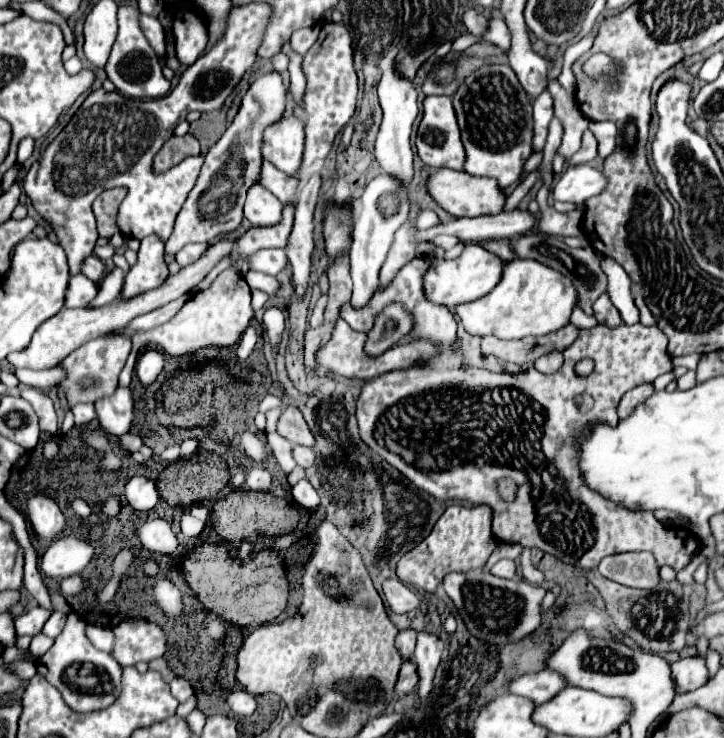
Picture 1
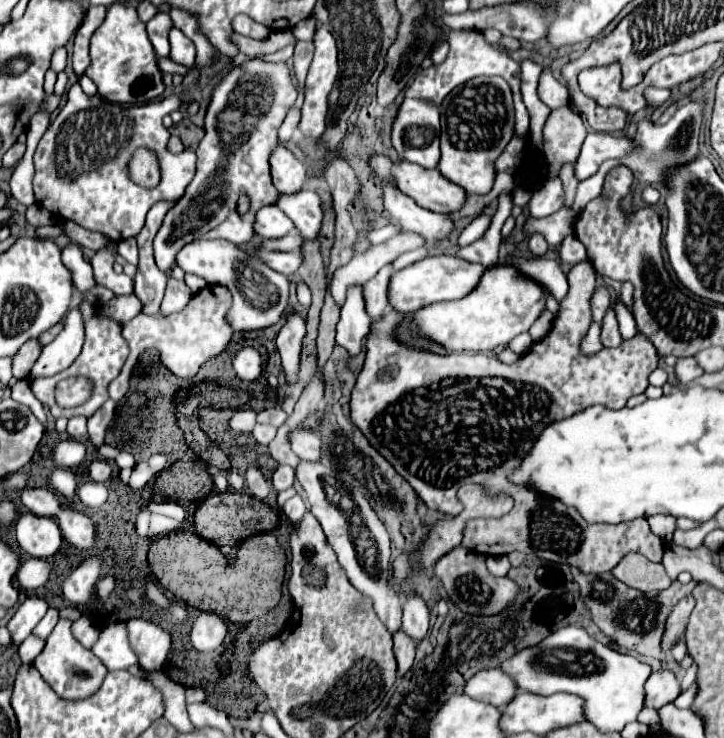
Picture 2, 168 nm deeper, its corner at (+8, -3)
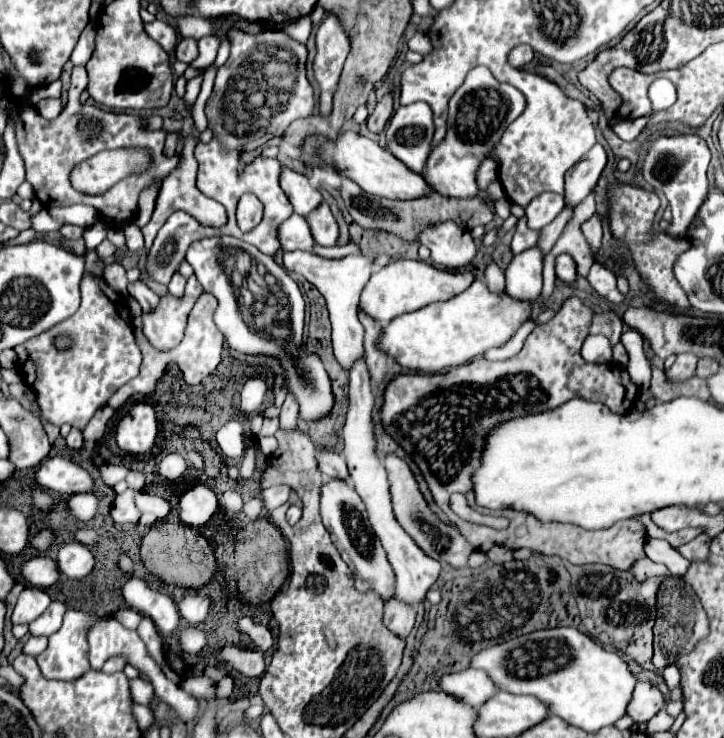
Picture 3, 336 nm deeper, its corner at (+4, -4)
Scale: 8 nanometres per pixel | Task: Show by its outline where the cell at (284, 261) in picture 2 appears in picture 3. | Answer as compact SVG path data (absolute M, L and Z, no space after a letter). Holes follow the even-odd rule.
M284 252L284 268L288 272L302 274L310 284L314 284L320 294L326 298L330 320L332 320L332 346L334 346L334 356L340 362L344 370L350 370L354 362L358 362L364 356L364 328L358 320L358 300L360 292L370 280L372 274L372 258L364 254L354 254L338 260L328 260L312 252Z

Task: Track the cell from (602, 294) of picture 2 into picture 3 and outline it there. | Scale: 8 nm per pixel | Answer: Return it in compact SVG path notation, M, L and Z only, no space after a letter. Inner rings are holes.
M600 312L598 316L592 318L588 334L602 334L610 340L610 344L616 340L618 344L618 336L622 332L622 320L614 314L614 312Z

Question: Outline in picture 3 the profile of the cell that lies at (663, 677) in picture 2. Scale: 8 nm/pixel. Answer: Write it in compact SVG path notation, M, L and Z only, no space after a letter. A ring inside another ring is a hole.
M638 682L628 706L628 716L634 722L648 722L658 710L664 708L664 696L650 682Z

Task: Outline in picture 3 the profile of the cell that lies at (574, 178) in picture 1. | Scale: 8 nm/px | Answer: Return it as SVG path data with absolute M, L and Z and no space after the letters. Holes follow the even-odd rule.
M542 192L526 206L526 218L528 228L542 230L546 224L550 224L564 208L564 198L554 192Z

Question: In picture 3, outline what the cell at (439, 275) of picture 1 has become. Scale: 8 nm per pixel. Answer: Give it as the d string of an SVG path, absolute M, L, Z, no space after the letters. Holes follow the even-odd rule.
M396 260L386 264L382 270L374 272L368 284L364 286L360 294L358 310L362 310L366 316L388 324L392 318L414 312L418 308L424 308L426 304L450 300L464 292L472 284L474 276L470 272L450 272L450 270L438 270L432 264L418 262L418 260Z

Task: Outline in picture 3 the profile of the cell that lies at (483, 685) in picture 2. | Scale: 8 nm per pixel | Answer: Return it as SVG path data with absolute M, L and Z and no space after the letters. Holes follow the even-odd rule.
M474 668L444 674L438 682L438 688L442 692L466 702L472 708L478 708L478 704L482 704L482 700L490 698L498 690L494 684L490 684L486 672L474 670Z

